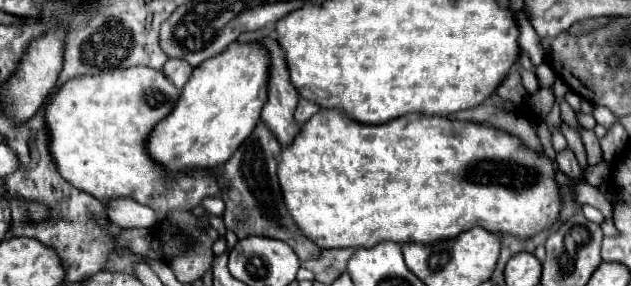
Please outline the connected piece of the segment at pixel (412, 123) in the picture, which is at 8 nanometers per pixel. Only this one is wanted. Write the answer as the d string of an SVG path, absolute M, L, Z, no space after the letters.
M319 110L301 126L299 134L293 138L291 144L281 146L277 176L279 176L283 200L287 204L287 212L293 218L293 222L297 224L297 228L301 230L301 234L307 236L321 250L329 250L329 248L371 248L379 242L431 244L435 240L455 238L457 234L461 234L473 226L481 226L489 232L505 232L505 234L513 234L519 238L531 238L533 234L549 228L559 216L561 198L559 198L557 184L553 180L555 170L557 170L555 162L551 162L545 154L541 154L541 156L535 154L517 136L513 136L505 130L497 130L497 128L489 128L489 126L481 126L481 124L473 124L473 122L447 120L443 116L439 118L439 116L421 116L421 114L407 114L403 118L395 118L391 122L379 124L379 126L367 126L367 124L349 120L347 116L343 116L337 110Z

